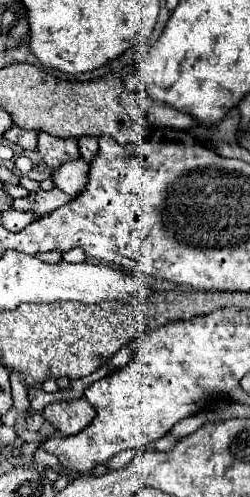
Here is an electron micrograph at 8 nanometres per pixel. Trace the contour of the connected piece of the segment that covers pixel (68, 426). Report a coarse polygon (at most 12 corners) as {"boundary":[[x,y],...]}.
{"boundary":[[84,397],[50,403],[42,415],[60,435],[92,423],[96,411]]}

